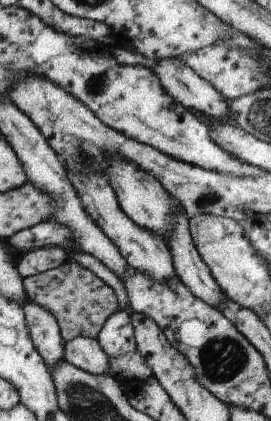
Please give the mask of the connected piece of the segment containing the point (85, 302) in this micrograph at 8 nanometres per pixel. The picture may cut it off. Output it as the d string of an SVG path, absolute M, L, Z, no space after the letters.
M71 258L54 269L26 276L24 286L25 295L30 301L54 314L66 342L78 336L97 339L106 320L119 309L114 290L90 269Z

